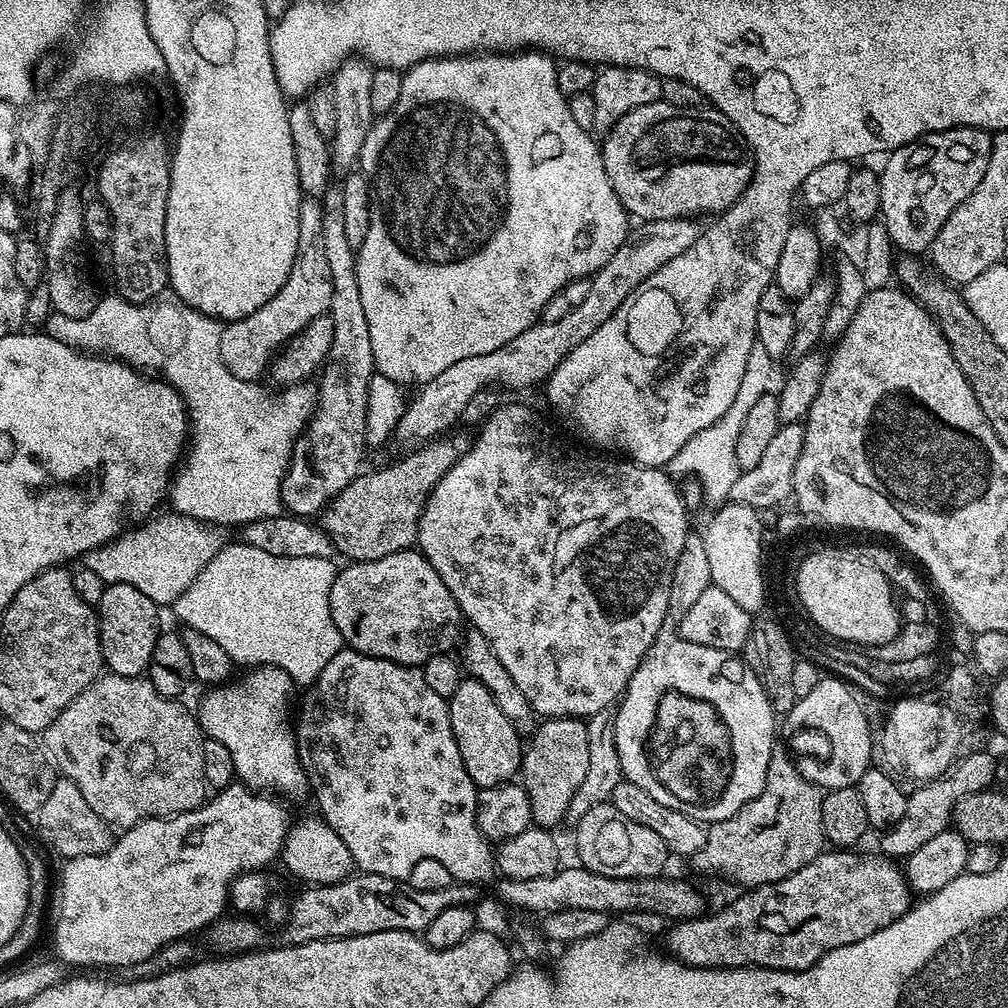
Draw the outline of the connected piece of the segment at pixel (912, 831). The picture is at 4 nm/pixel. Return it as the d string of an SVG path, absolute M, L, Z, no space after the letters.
M985 750L970 755L970 758L958 763L957 769L926 786L923 792L910 794L906 802L906 814L902 814L902 818L898 818L894 826L883 829L879 833L879 851L893 858L907 858L910 854L914 854L914 850L918 850L918 846L930 842L930 838L949 831L952 824L952 811L956 808L956 803L966 798L966 794L983 792L993 787L996 760L990 753L991 751Z

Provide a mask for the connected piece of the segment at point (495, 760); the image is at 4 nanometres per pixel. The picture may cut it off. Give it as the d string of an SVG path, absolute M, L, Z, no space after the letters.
M464 678L447 702L454 742L458 742L458 754L462 754L462 766L466 766L466 774L470 774L477 789L509 783L520 771L522 736L516 731L510 718L502 714L502 709L498 707L498 702L494 702L490 690L486 690L482 682Z

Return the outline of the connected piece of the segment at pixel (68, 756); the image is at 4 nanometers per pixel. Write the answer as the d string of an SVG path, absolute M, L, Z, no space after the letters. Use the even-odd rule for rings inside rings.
M101 674L93 684L86 686L86 690L82 690L82 694L78 694L78 698L74 698L74 702L70 702L70 706L66 706L66 710L62 710L62 714L58 714L58 718L54 718L54 722L49 728L44 729L42 743L53 765L58 769L59 775L65 780L72 780L74 786L78 786L78 790L82 790L86 802L90 802L94 814L98 814L106 823L115 826L117 829L133 828L135 824L143 820L176 816L179 812L189 812L200 807L206 799L206 785L204 771L202 770L204 740L202 739L200 721L194 715L193 709L191 712L190 709L183 708L180 703L179 699L158 694L156 687L146 678Z

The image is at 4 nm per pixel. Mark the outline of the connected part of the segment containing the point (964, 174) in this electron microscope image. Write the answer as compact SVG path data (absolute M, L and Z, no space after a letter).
M951 128L941 132L927 132L914 142L887 153L885 160L888 161L885 162L884 169L879 169L878 172L882 190L880 216L889 238L901 253L924 254L931 249L946 218L950 218L959 204L974 194L974 186L982 182L982 174L986 174L986 166L990 166L992 138L993 133L983 128Z

